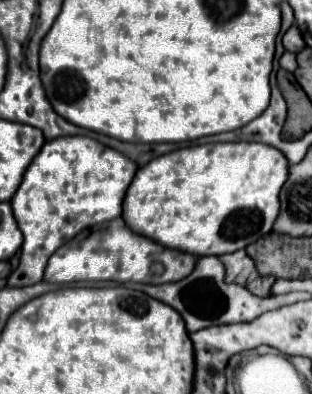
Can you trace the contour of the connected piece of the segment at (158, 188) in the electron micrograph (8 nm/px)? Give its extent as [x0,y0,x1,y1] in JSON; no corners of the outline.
[122,142,288,256]

